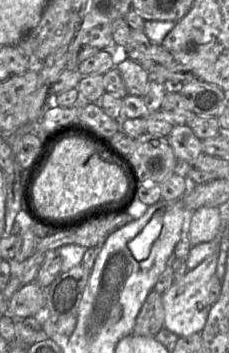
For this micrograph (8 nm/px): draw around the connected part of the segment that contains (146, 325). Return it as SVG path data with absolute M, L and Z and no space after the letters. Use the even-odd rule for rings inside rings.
M154 289L148 294L139 314L137 315L132 334L137 336L155 337L164 327L165 311L162 294Z

